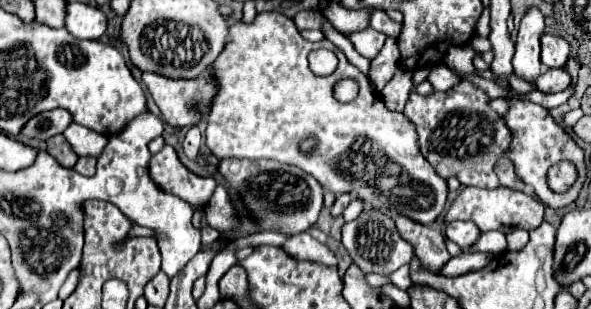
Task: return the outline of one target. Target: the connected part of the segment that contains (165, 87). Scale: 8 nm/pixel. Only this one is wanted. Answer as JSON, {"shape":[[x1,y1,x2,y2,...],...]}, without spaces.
{"shape":[[142,73,142,81,158,105,164,121,172,127,196,125,208,113,208,99,212,97,212,91,216,91,212,83,206,83,208,73,188,81,174,81,156,73]]}

